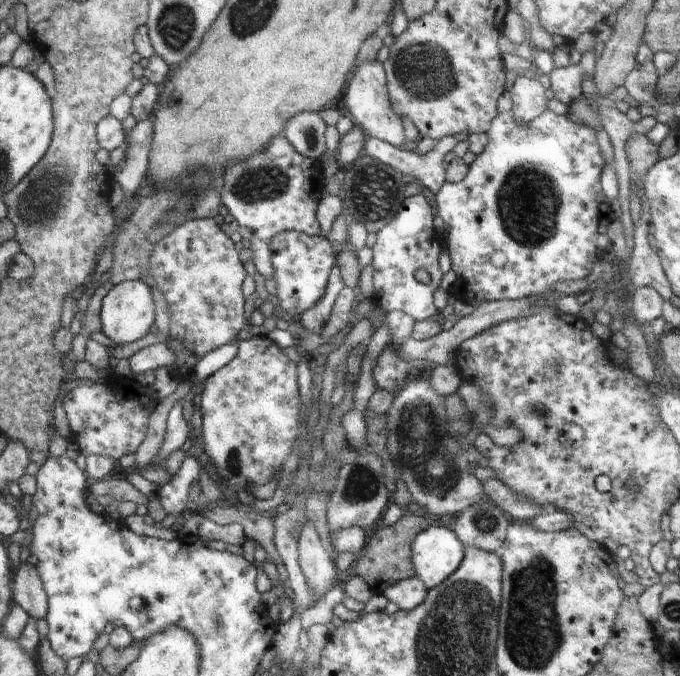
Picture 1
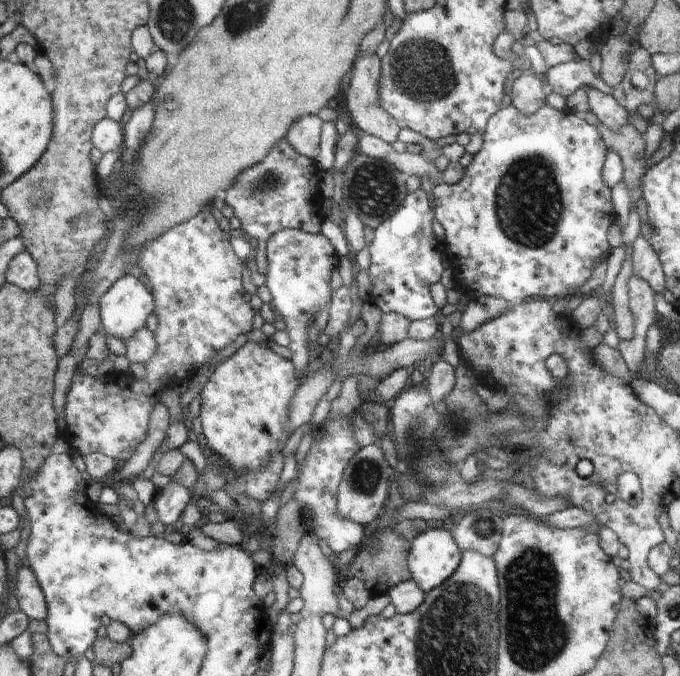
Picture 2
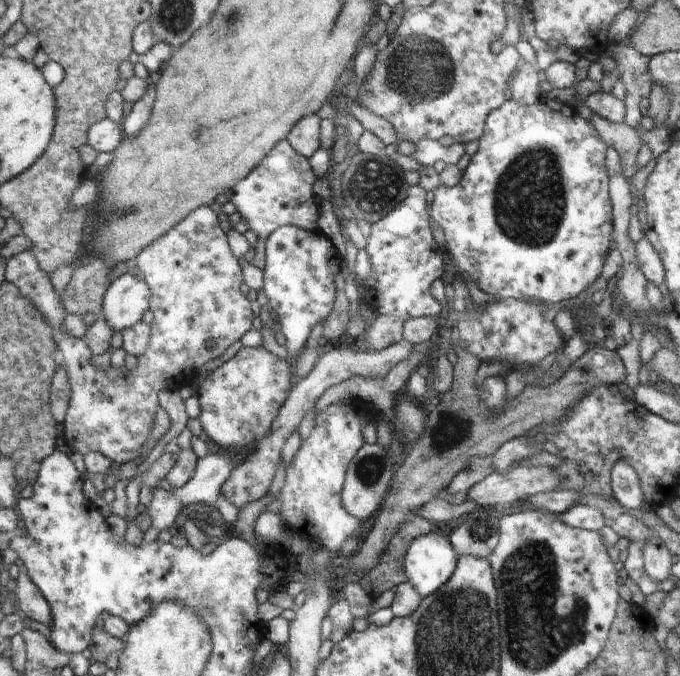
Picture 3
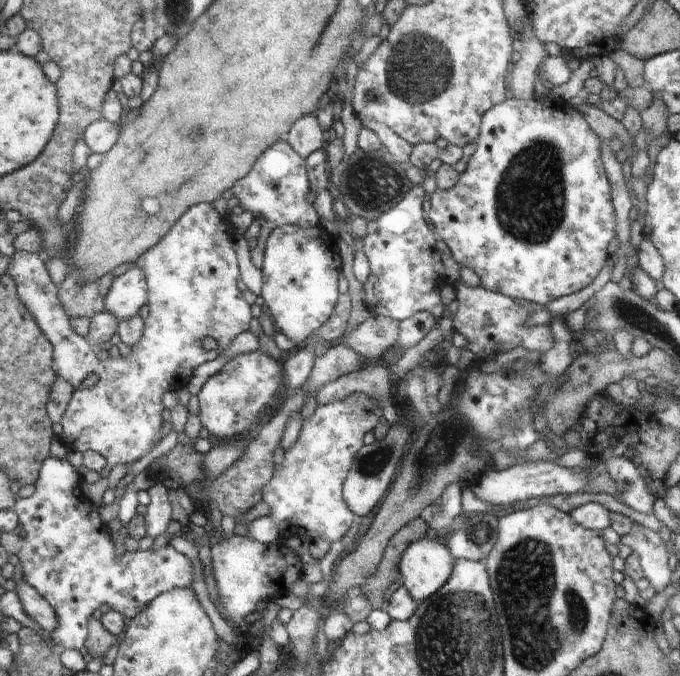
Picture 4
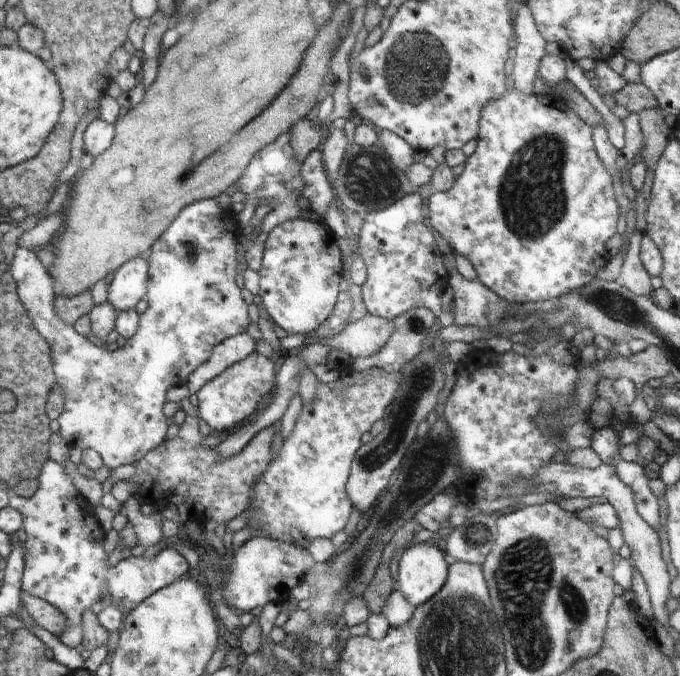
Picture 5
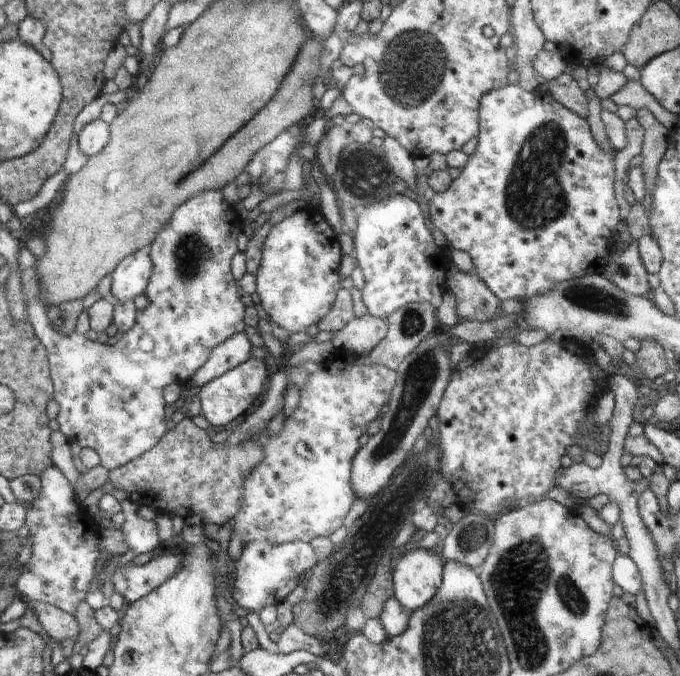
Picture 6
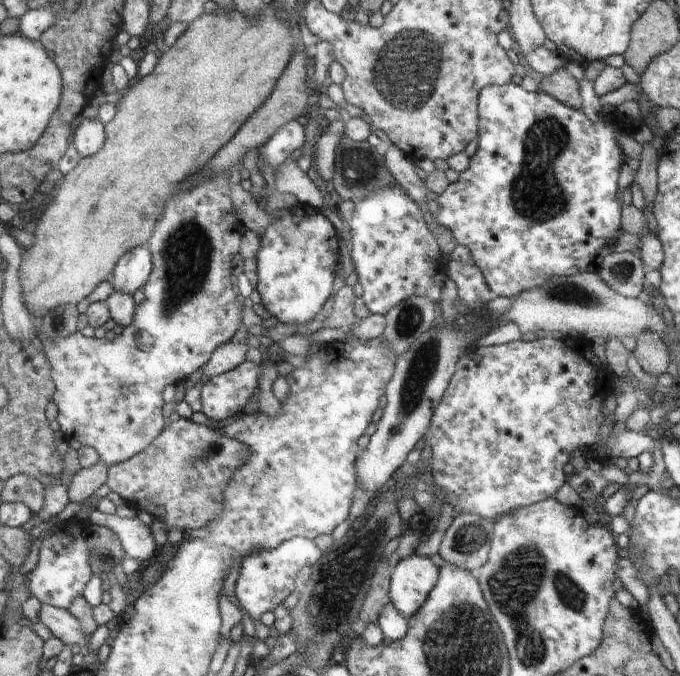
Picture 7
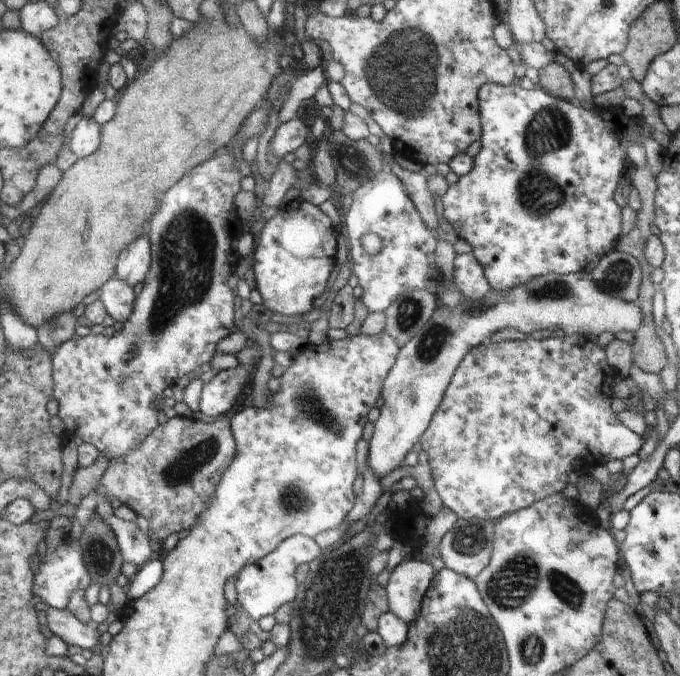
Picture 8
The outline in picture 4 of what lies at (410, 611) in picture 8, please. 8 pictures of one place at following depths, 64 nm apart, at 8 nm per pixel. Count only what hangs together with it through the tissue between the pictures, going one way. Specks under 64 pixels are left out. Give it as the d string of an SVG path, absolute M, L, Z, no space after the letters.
M435 537L420 538L416 542L410 543L398 565L402 584L408 594L416 600L416 602L424 602L426 598L434 596L436 592L443 588L451 578L452 569L455 566L455 558L451 554L445 541Z

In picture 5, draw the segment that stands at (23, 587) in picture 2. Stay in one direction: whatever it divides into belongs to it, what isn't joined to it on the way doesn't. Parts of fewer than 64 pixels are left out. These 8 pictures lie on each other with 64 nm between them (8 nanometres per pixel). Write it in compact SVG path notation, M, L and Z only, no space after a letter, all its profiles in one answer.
M23 590L22 596L27 611L42 628L57 637L62 636L70 628L70 620L60 608L48 602L48 600L40 598L40 596L34 596L34 594L26 592L26 590Z

